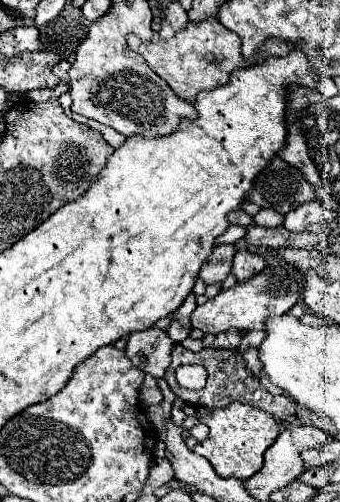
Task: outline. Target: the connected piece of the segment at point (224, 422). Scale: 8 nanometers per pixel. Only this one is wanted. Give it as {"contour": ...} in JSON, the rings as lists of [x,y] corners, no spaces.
{"contour":[[[234,401],[224,409],[214,409],[212,413],[198,417],[198,421],[208,425],[210,433],[206,441],[200,441],[194,447],[194,453],[206,457],[220,477],[238,477],[242,481],[260,471],[264,463],[264,451],[276,441],[280,433],[274,417],[240,401]]]}

